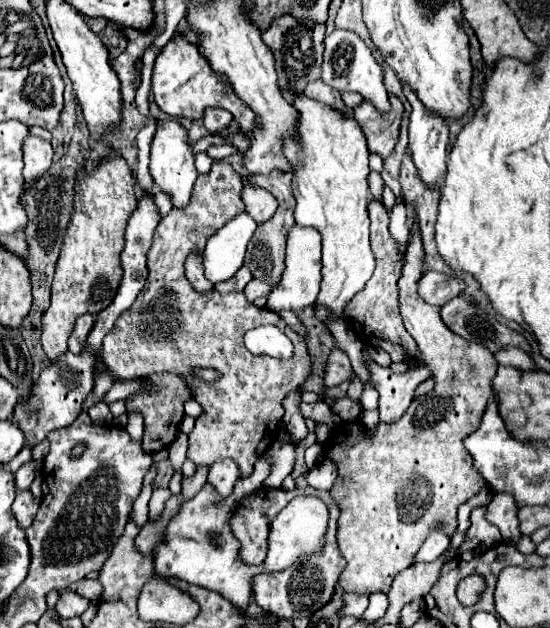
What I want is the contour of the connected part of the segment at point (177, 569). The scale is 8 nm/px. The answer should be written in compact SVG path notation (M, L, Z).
M263 454L255 462L255 472L247 480L237 482L235 496L231 496L231 500L223 500L221 496L215 496L215 490L211 490L209 484L205 484L205 488L201 488L195 500L185 502L183 512L179 512L179 516L175 516L175 520L171 520L171 524L167 526L165 532L167 542L161 544L155 552L155 570L159 572L159 576L175 576L187 580L189 584L215 590L223 598L231 600L237 608L245 610L251 596L251 578L259 572L267 572L267 564L249 566L239 560L239 542L231 534L227 522L231 518L231 512L235 512L235 504L243 496L255 492L255 488L261 488L271 468L271 462Z

